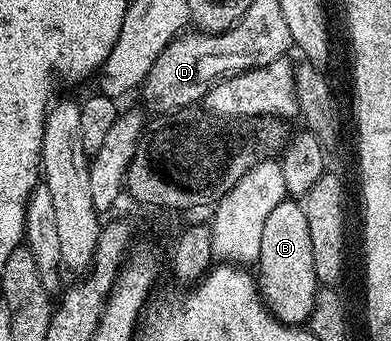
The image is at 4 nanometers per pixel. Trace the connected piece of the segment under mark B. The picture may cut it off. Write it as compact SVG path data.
M287 197L283 202L279 205L275 205L275 209L271 209L271 213L267 217L267 221L263 225L263 241L259 245L259 257L257 258L257 262L255 264L256 270L261 270L261 275L259 274L259 290L266 299L270 310L274 315L277 316L278 319L283 323L287 323L290 325L301 325L306 322L309 318L309 314L311 313L311 309L313 308L314 297L317 295L319 290L319 284L317 281L317 274L315 273L315 265L313 264L313 258L311 257L311 233L307 233L307 217L303 213L303 209L301 208L301 203L298 202L296 198Z

